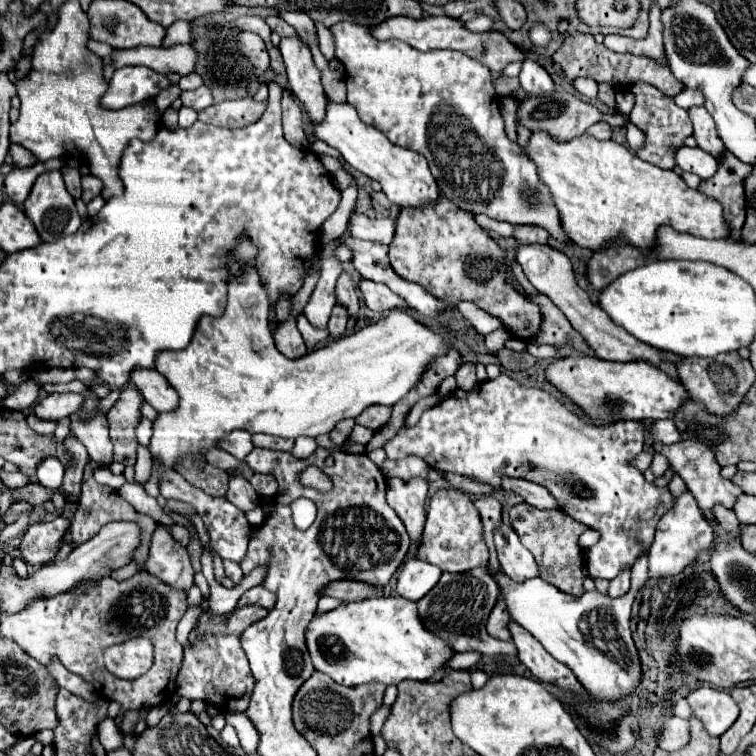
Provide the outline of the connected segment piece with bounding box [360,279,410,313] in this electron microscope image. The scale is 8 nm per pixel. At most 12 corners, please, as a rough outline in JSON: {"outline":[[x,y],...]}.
{"outline":[[362,279],[360,291],[372,311],[410,309],[386,285]]}

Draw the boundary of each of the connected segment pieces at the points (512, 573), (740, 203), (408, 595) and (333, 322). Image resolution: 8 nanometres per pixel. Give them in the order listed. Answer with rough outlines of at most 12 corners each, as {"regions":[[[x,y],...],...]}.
{"regions":[[[508,523],[494,543],[502,571],[512,581],[540,577],[532,553]],[[728,153],[712,179],[698,191],[724,207],[734,233],[746,219],[744,179],[750,165]],[[410,559],[398,577],[398,595],[422,599],[440,579],[434,565]],[[334,305],[328,331],[340,337],[346,331],[348,311]]]}

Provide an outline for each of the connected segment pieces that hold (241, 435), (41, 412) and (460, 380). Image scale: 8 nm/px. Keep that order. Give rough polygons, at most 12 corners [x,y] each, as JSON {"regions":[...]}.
{"regions":[[[228,433],[216,447],[244,459],[254,449],[250,433]],[[82,393],[48,395],[36,405],[40,419],[58,421],[76,413]],[[464,363],[454,377],[456,389],[472,391],[478,385],[476,365]]]}

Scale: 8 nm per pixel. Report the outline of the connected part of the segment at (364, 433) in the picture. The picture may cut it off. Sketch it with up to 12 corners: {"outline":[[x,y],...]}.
{"outline":[[354,425],[346,443],[366,443],[372,439],[374,431]]}

